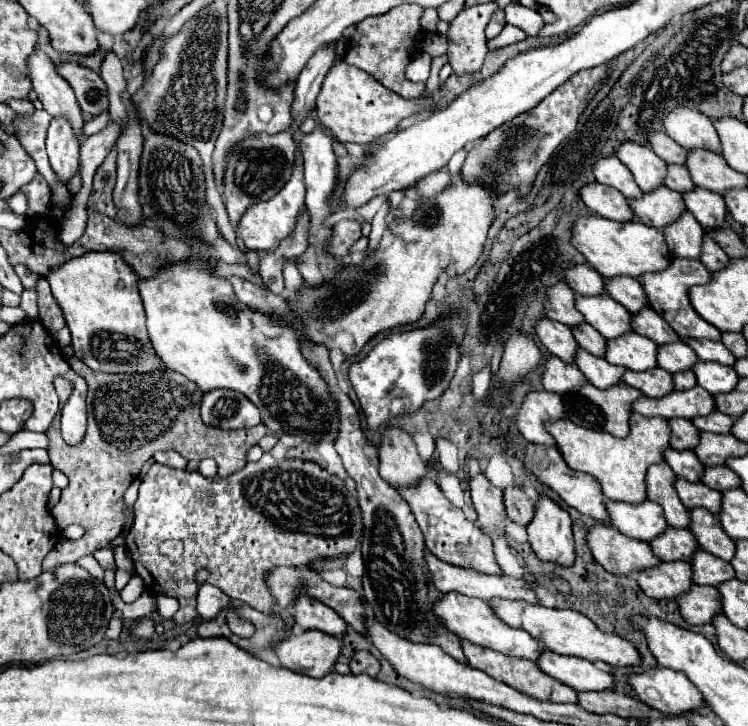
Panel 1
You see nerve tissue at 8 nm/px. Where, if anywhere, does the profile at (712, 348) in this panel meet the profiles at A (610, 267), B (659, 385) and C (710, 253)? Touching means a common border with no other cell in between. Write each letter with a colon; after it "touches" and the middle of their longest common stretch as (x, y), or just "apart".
A: apart
B: apart
C: apart

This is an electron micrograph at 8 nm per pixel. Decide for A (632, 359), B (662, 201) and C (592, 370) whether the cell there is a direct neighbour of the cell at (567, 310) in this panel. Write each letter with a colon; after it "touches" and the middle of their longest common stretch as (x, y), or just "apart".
A: apart
B: apart
C: apart

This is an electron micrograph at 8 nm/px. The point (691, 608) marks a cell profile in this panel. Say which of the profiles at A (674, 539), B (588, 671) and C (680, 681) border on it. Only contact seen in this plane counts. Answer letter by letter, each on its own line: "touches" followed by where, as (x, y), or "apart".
A: apart
B: apart
C: apart

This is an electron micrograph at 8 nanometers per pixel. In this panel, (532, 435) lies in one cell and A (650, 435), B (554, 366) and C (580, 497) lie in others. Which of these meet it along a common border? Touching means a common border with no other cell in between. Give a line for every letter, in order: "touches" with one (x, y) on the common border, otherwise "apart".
A: touches (550, 431)
B: touches (552, 391)
C: touches (542, 445)

